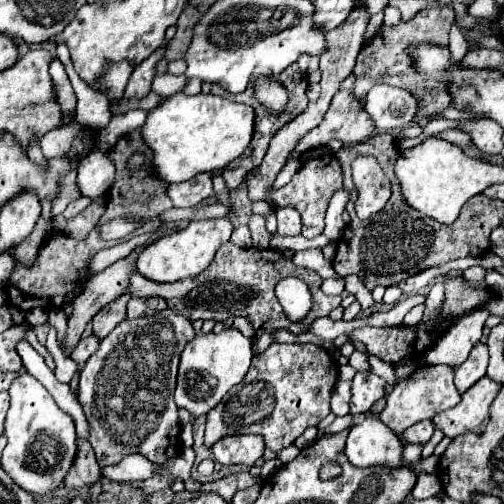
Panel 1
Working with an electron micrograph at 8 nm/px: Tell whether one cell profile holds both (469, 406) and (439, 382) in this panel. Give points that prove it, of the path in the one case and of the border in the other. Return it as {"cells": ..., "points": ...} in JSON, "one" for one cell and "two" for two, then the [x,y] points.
{"cells":"two","points":[[431,420],[434,415],[443,413],[458,405],[461,401],[461,394]]}

